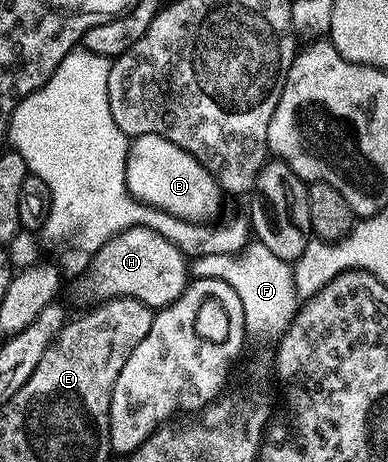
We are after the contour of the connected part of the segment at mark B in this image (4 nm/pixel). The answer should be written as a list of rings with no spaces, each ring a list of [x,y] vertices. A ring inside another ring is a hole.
[[[142,134],[129,143],[126,178],[128,191],[143,204],[184,219],[204,217],[202,215],[210,213],[222,197],[220,185],[194,154],[158,134]]]

